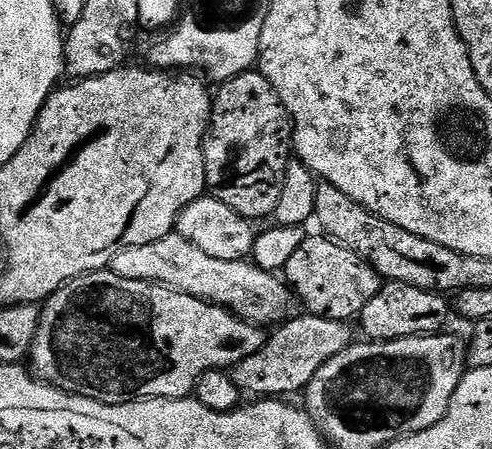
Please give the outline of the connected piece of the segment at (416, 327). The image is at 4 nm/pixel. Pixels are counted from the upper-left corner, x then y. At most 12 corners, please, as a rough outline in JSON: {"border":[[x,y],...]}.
{"border":[[382,283],[363,306],[370,341],[431,336],[451,316],[444,295]]}

